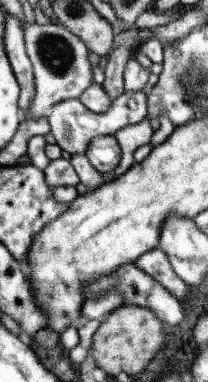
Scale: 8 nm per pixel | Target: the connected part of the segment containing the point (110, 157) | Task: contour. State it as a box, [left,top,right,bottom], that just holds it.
[84,136,120,174]

